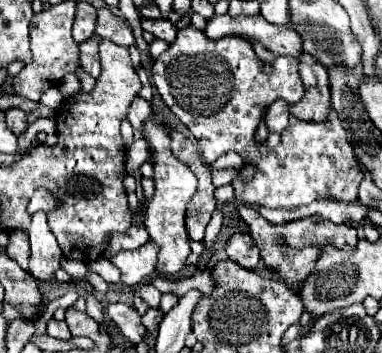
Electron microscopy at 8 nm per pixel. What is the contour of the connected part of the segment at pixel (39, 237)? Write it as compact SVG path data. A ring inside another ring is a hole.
M37 211L31 217L29 227L31 239L31 257L29 257L29 273L39 281L49 281L53 273L59 269L59 261L63 257L55 235L47 225L47 213Z

